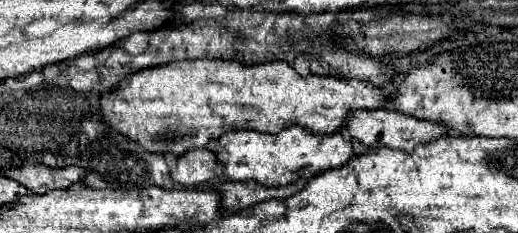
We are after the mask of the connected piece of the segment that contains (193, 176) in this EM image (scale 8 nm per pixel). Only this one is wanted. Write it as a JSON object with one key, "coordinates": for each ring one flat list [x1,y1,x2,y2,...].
{"coordinates":[[207,148,187,150,179,158,175,170,171,170,171,178,183,186,197,186,201,182,223,176,225,176,225,166]]}

